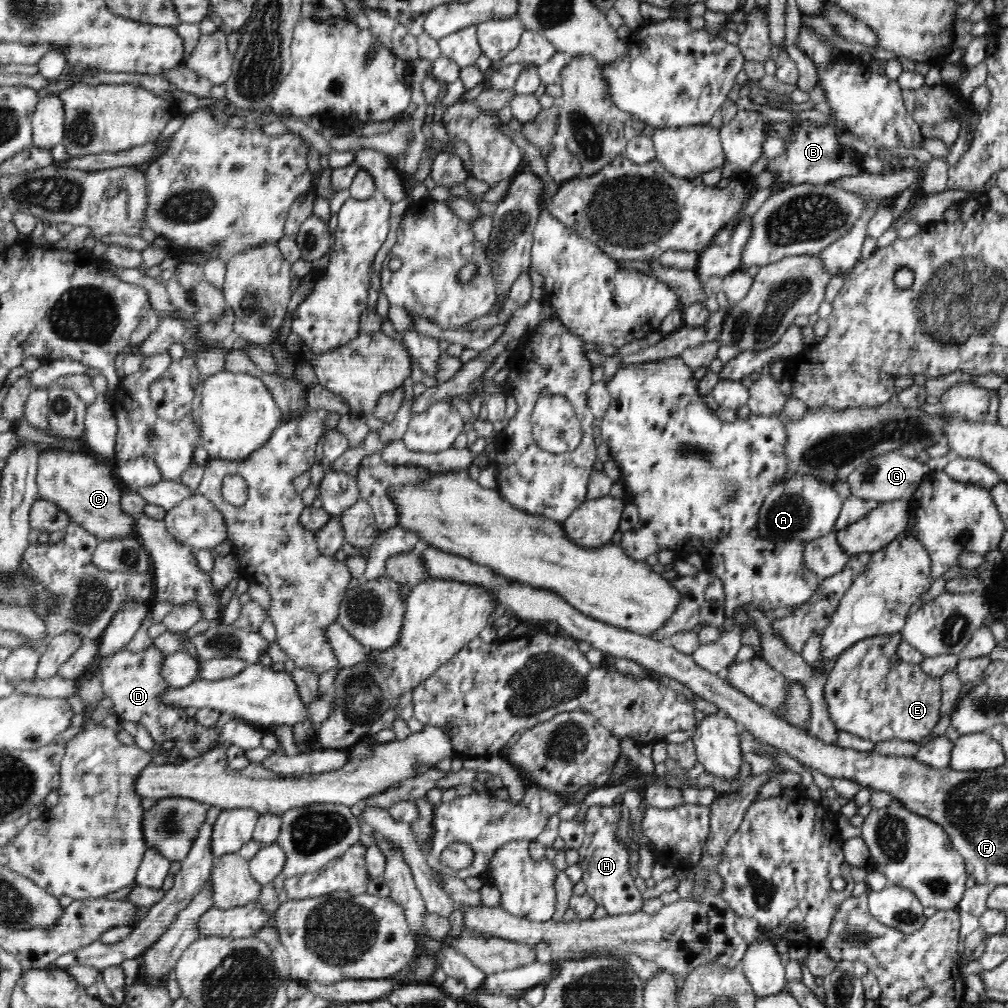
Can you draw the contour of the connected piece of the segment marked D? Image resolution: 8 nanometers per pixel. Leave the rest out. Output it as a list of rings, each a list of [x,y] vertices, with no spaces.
[[[152,644],[138,653],[131,652],[126,648],[120,649],[117,653],[101,658],[97,669],[105,696],[113,703],[113,710],[123,721],[127,720],[142,724],[145,730],[150,733],[155,743],[159,746],[164,742],[172,740],[174,746],[169,750],[170,756],[182,758],[194,758],[198,756],[196,750],[202,746],[210,746],[208,751],[214,748],[217,743],[219,730],[212,727],[202,726],[186,715],[182,707],[168,705],[163,702],[163,695],[169,690],[166,680],[162,677],[162,662],[166,654]]]

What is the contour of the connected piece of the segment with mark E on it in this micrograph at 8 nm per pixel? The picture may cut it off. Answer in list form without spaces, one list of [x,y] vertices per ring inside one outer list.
[[[900,633],[872,636],[856,642],[837,656],[834,666],[824,680],[824,701],[829,717],[838,730],[872,743],[884,740],[919,743],[924,736],[930,735],[934,730],[934,726],[941,718],[941,678],[924,673],[920,665],[902,661],[898,657],[898,644],[902,640]]]

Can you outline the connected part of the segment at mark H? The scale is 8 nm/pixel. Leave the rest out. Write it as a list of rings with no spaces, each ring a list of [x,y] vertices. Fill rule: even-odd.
[[[620,804],[610,806],[593,805],[587,809],[584,824],[585,839],[579,852],[578,864],[582,868],[584,892],[596,901],[597,905],[604,906],[606,915],[636,913],[643,908],[641,891],[636,887],[634,878],[628,869],[628,851],[618,842],[617,831],[620,821]]]

